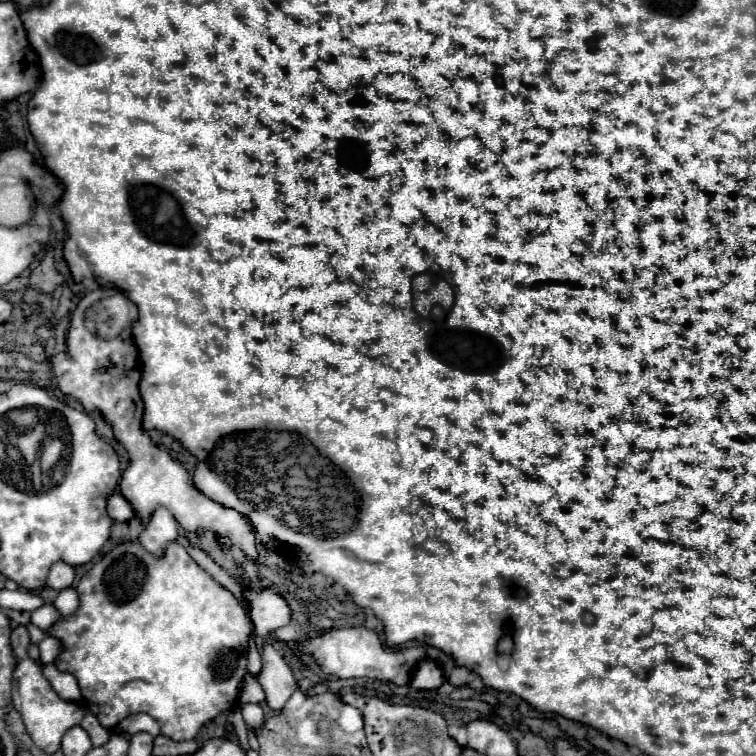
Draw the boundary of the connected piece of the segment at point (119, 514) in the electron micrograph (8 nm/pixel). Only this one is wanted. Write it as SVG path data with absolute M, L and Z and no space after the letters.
M116 492L108 498L108 516L114 522L130 522L134 518L134 510L132 510L130 502L120 492Z

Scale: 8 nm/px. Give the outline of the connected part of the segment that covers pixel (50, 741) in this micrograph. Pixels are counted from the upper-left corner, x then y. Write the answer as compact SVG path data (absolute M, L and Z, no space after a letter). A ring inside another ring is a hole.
M18 626L12 630L12 650L16 650L16 658L20 658L20 666L16 666L16 674L12 676L12 704L16 712L22 716L22 722L32 738L32 742L46 754L54 754L60 748L60 740L66 730L78 726L84 718L84 710L76 702L62 700L50 686L50 682L42 676L40 666L28 658L26 648L30 644L28 630Z

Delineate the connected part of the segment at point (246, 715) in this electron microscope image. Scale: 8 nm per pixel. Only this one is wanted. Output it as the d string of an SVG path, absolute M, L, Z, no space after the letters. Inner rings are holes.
M242 704L240 712L242 712L246 728L258 730L264 724L264 712L262 712L260 704Z

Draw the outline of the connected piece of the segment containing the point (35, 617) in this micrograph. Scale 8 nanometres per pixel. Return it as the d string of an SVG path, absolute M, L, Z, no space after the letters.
M44 604L32 612L32 624L36 624L42 630L48 630L48 626L56 622L56 618L60 618L60 614L52 604Z

